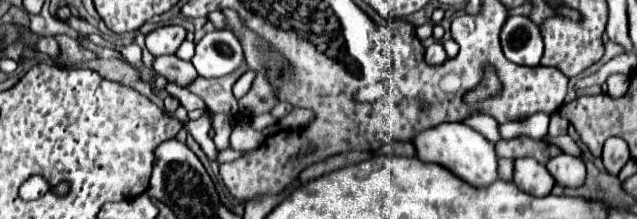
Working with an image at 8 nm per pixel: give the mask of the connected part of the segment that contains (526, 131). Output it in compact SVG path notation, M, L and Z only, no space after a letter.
M533 114L525 120L501 124L501 134L507 140L515 138L515 136L531 136L535 140L543 140L547 136L547 126L549 126L549 116L547 114Z

